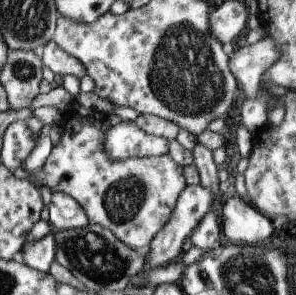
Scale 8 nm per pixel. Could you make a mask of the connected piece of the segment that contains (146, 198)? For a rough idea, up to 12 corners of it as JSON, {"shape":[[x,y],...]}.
{"shape":[[72,103],[27,179],[147,249],[187,185],[167,155],[112,161],[99,112]]}

